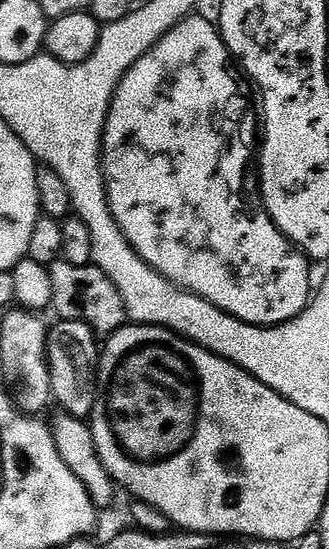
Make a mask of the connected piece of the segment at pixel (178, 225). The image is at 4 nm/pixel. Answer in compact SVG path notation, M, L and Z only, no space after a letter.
M187 41L187 57L163 57L161 51L152 51L150 49L141 59L137 59L137 63L131 70L125 74L122 83L117 87L115 92L115 98L111 100L111 110L107 116L107 126L103 129L103 152L101 154L101 160L103 163L103 180L107 183L107 198L111 204L111 210L113 215L117 219L117 223L121 227L121 231L126 235L128 243L132 245L135 252L143 258L147 264L151 265L156 271L161 274L162 277L166 277L167 280L173 282L174 285L179 286L180 289L185 289L189 293L195 293L199 297L204 297L209 303L213 303L218 309L223 309L230 317L235 317L238 321L244 321L250 325L256 327L266 327L269 325L282 325L284 321L292 321L297 315L301 315L307 309L307 306L311 304L313 300L313 285L311 289L311 268L313 268L312 262L309 260L306 253L302 249L298 249L294 243L289 240L284 233L279 230L277 223L273 223L273 219L269 215L269 211L265 207L263 202L263 187L259 184L259 180L263 177L262 168L257 165L257 159L253 159L253 165L249 165L249 157L243 157L243 148L237 148L235 145L235 137L237 141L237 135L251 135L250 129L259 129L259 123L255 123L255 117L261 117L261 105L259 103L253 103L259 101L259 97L251 97L250 95L244 96L242 101L236 103L235 106L230 109L229 106L215 105L219 101L218 93L224 92L225 87L229 87L235 93L243 93L244 91L251 90L251 81L239 81L239 77L235 73L227 73L227 79L225 79L225 86L221 84L221 67L219 67L219 57L195 57L195 41Z

